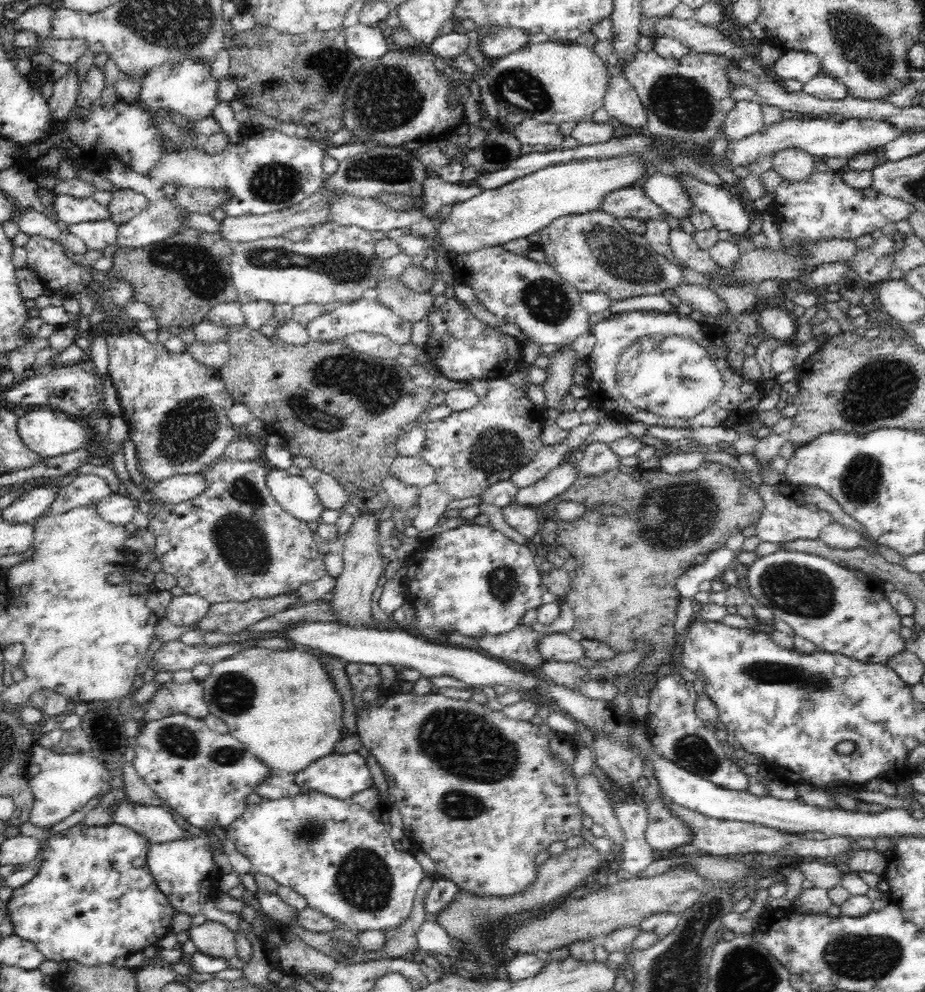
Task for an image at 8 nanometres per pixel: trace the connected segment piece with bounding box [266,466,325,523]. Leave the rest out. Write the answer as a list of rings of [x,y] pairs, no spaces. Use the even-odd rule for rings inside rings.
[[[268,466],[266,484],[276,502],[289,515],[305,523],[322,522],[320,514],[324,505],[315,488],[302,475],[290,475],[286,469]]]

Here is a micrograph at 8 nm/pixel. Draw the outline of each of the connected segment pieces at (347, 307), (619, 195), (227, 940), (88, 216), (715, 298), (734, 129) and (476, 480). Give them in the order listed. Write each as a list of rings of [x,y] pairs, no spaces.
[[[369,296],[360,298],[350,304],[343,304],[325,314],[318,315],[306,326],[307,333],[315,341],[331,341],[342,339],[346,334],[366,332],[386,336],[396,344],[410,344],[412,342],[412,324],[404,320],[383,304],[380,304],[375,297]]]
[[[620,188],[603,201],[602,211],[616,218],[664,219],[665,210],[648,199],[641,188]]]
[[[207,920],[202,925],[191,927],[189,938],[205,955],[230,959],[238,954],[234,931],[227,927],[227,922]]]
[[[58,194],[51,205],[58,220],[62,220],[68,226],[110,218],[107,206],[98,203],[92,197],[76,198],[66,194]]]
[[[680,283],[675,290],[664,291],[663,294],[678,296],[682,303],[704,315],[720,316],[727,309],[727,304],[712,289],[703,285]]]
[[[752,100],[737,101],[723,123],[726,139],[728,142],[741,140],[761,132],[763,118],[762,104]]]
[[[505,378],[490,379],[487,384],[488,394],[481,398],[474,408],[462,412],[452,411],[449,416],[426,424],[424,446],[420,448],[419,456],[430,467],[434,467],[435,479],[428,486],[421,488],[419,494],[419,511],[412,520],[412,526],[415,526],[418,532],[432,530],[432,527],[438,524],[440,516],[446,512],[450,502],[462,498],[480,497],[488,486],[508,480],[516,470],[532,462],[543,446],[539,437],[545,423],[542,407],[532,404],[524,389],[516,388]]]

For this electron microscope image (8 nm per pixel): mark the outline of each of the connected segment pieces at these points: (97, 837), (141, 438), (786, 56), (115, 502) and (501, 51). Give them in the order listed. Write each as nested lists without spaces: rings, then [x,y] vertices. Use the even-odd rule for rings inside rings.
[[[78,823],[66,830],[56,833],[48,837],[45,842],[41,842],[41,859],[42,866],[38,870],[38,874],[28,883],[13,889],[12,895],[5,902],[8,916],[14,927],[14,934],[24,940],[32,941],[36,948],[42,953],[43,960],[55,960],[60,962],[63,960],[75,960],[77,963],[85,964],[86,966],[98,967],[100,965],[112,964],[112,961],[118,957],[128,958],[140,950],[144,950],[150,944],[154,945],[166,932],[170,932],[170,924],[172,924],[172,916],[174,909],[168,902],[167,896],[157,887],[156,879],[150,873],[147,854],[151,842],[138,834],[136,831],[122,826],[122,824],[107,824],[107,825],[85,825]]]
[[[136,330],[106,335],[105,339],[109,354],[109,376],[118,389],[121,416],[130,427],[129,439],[135,444],[139,475],[145,478],[149,487],[168,476],[199,472],[235,441],[236,432],[226,416],[234,399],[227,392],[217,368],[200,364],[187,350],[174,353],[158,341],[148,343],[142,333]]]
[[[800,50],[782,51],[780,58],[772,66],[771,74],[779,81],[798,80],[802,84],[806,84],[823,70],[816,55]]]
[[[123,490],[110,493],[96,505],[100,518],[118,527],[130,522],[137,510],[137,501]]]
[[[502,28],[497,32],[480,37],[480,48],[487,61],[502,58],[528,45],[528,37],[532,32],[521,28]]]

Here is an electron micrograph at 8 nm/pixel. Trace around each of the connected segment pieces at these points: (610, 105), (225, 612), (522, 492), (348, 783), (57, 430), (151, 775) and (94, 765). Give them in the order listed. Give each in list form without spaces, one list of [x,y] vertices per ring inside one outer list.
[[[624,74],[609,78],[609,87],[603,98],[603,108],[609,113],[609,119],[628,128],[642,128],[648,124],[648,115],[634,87],[627,81]]]
[[[285,593],[268,599],[253,599],[244,603],[212,604],[202,620],[196,622],[196,631],[237,634],[274,614],[284,612],[300,603],[298,593]]]
[[[566,460],[560,466],[552,468],[544,478],[537,480],[532,486],[518,489],[515,499],[511,504],[520,506],[543,505],[548,500],[560,496],[578,478],[579,471]]]
[[[358,752],[320,757],[293,775],[303,790],[314,790],[344,800],[374,786],[370,770]]]
[[[30,410],[18,419],[17,429],[22,442],[45,459],[74,452],[85,443],[84,426],[60,411]]]
[[[170,716],[161,719],[146,724],[142,732],[136,736],[137,745],[134,748],[136,755],[133,765],[137,773],[160,798],[163,806],[172,808],[192,826],[211,830],[215,827],[226,828],[244,812],[246,806],[249,806],[245,801],[246,798],[252,792],[256,793],[256,786],[264,782],[268,776],[272,776],[274,770],[252,755],[240,740],[229,733],[214,732],[202,719],[180,716],[180,724],[172,724]]]
[[[36,744],[31,760],[37,768],[29,778],[34,802],[29,821],[40,828],[52,827],[70,814],[88,804],[94,796],[102,796],[112,790],[110,772],[90,752],[73,754],[54,753]]]

